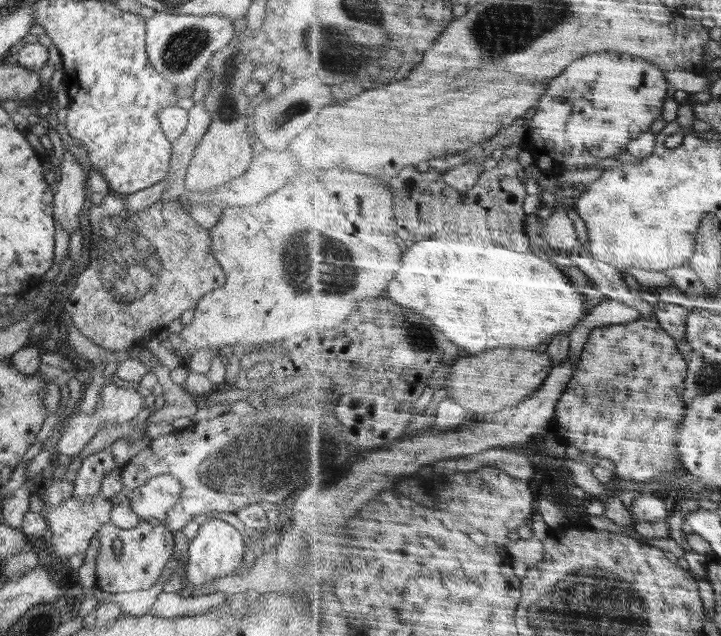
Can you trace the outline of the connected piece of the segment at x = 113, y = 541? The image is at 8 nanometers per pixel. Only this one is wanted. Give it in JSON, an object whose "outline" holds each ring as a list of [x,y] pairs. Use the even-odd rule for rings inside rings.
{"outline":[[[109,522],[98,528],[97,536],[100,551],[95,562],[95,584],[100,592],[134,592],[154,586],[174,554],[173,535],[168,527],[161,524],[152,526],[139,522],[136,527],[124,529]]]}

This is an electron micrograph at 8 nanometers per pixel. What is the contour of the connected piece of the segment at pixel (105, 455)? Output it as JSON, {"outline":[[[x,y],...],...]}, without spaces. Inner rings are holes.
{"outline":[[[111,446],[84,458],[82,466],[76,474],[77,478],[73,482],[73,496],[76,496],[80,502],[88,500],[90,496],[92,498],[98,496],[103,479],[115,467]]]}

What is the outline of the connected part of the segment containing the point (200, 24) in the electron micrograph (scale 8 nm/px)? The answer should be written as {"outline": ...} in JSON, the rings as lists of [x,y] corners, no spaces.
{"outline":[[[156,11],[146,22],[146,53],[164,79],[178,88],[194,86],[198,76],[208,67],[212,54],[226,47],[236,35],[234,23],[222,14],[196,16],[192,14],[166,14]]]}

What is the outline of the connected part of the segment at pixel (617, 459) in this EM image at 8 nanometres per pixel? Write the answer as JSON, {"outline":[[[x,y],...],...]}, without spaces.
{"outline":[[[657,315],[650,316],[650,318],[642,317],[640,320],[636,320],[636,322],[628,322],[626,324],[615,324],[607,327],[597,328],[596,330],[594,330],[594,332],[592,332],[591,338],[589,340],[586,340],[585,350],[582,353],[580,365],[578,365],[578,371],[574,373],[574,379],[570,381],[570,387],[568,387],[568,390],[564,393],[564,396],[560,399],[560,403],[558,403],[558,408],[556,409],[555,414],[555,421],[553,421],[553,431],[557,432],[557,434],[561,437],[562,441],[569,443],[570,445],[576,446],[580,451],[588,452],[588,454],[592,454],[592,456],[596,456],[596,458],[609,458],[610,460],[612,460],[615,463],[615,466],[617,467],[616,471],[618,476],[626,481],[633,481],[636,483],[648,483],[652,480],[656,481],[661,479],[668,481],[671,478],[684,476],[684,472],[686,472],[687,469],[686,466],[684,466],[684,470],[680,470],[680,468],[678,468],[678,466],[683,463],[682,453],[680,453],[680,447],[678,447],[678,442],[680,442],[680,439],[678,439],[678,434],[680,434],[680,426],[682,426],[682,422],[686,420],[686,412],[688,412],[686,401],[684,401],[684,394],[686,394],[686,382],[688,378],[688,366],[688,358],[685,357],[682,352],[680,352],[680,348],[678,348],[678,344],[676,344],[676,339],[674,339],[670,334],[668,334],[667,330],[664,330],[664,327],[658,320]]]}

